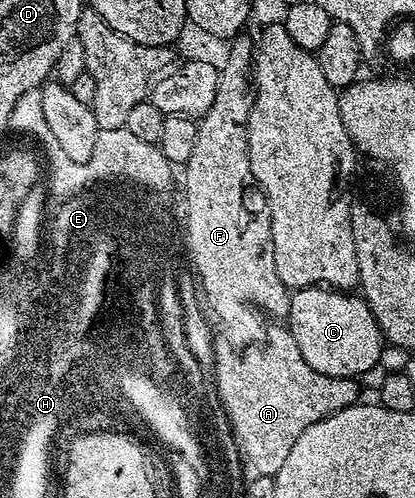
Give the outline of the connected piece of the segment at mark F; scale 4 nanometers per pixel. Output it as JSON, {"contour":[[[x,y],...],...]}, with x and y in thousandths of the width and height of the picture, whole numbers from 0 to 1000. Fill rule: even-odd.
{"contour":[[[573,70],[549,92],[542,133],[530,133],[518,175],[518,207],[475,243],[470,297],[460,319],[446,325],[446,492],[465,522],[465,540],[484,562],[494,586],[499,620],[520,651],[542,659],[549,691],[564,697],[600,697],[627,687],[643,667],[639,629],[684,639],[696,627],[699,582],[672,560],[663,544],[663,504],[653,488],[653,432],[643,416],[639,382],[622,371],[614,351],[605,351],[600,325],[600,233],[610,221],[610,110],[612,76]]]}

